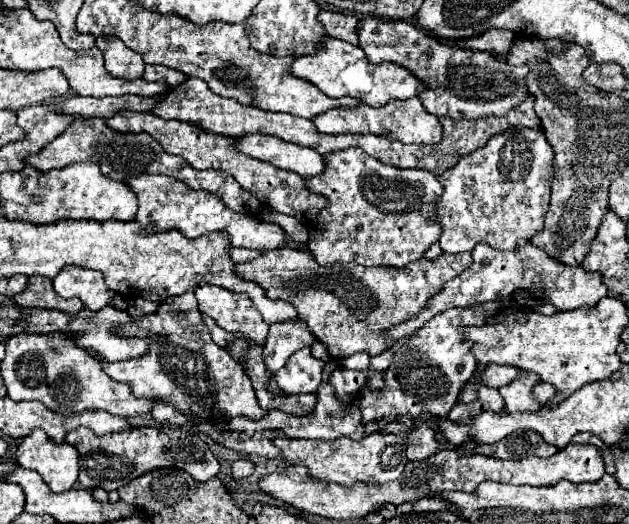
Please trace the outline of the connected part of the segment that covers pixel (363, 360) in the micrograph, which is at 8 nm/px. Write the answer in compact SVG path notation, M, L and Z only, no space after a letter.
M353 353L351 357L347 357L343 361L343 365L347 369L357 369L357 371L365 371L369 367L369 353Z

